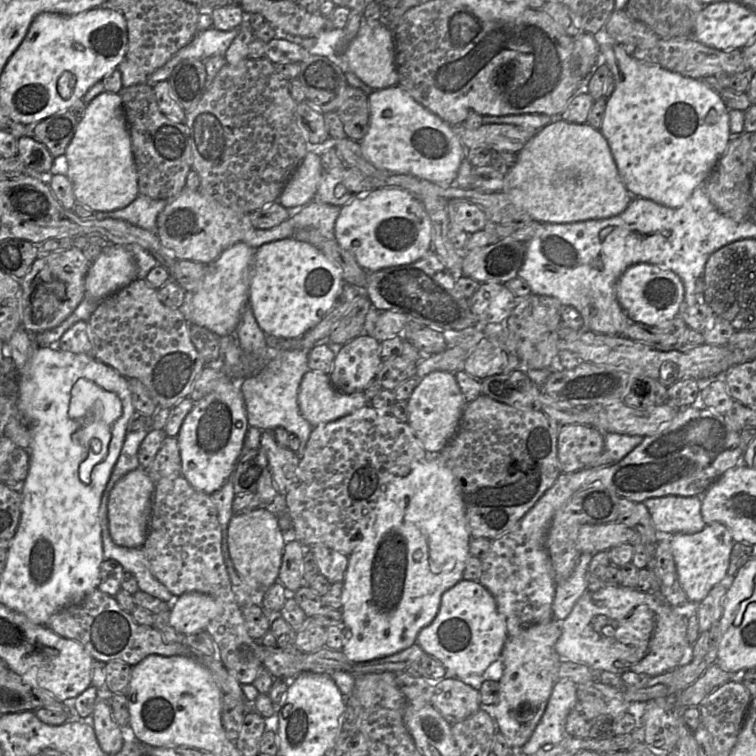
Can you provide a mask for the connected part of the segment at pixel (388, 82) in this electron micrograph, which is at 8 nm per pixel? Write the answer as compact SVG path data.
M364 15L357 35L340 54L340 58L334 58L334 63L345 73L349 71L355 74L357 78L374 90L398 84L393 32L380 22L367 22Z

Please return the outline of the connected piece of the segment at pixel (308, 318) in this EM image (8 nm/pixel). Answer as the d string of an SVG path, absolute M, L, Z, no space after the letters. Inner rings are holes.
M293 237L265 243L254 254L250 307L260 328L272 339L298 339L332 308L345 281L342 271L319 249Z

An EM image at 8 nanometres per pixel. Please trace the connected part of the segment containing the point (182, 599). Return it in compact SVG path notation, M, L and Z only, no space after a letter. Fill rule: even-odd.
M189 592L175 598L171 604L170 624L179 633L196 634L205 631L217 615L218 606L211 596Z

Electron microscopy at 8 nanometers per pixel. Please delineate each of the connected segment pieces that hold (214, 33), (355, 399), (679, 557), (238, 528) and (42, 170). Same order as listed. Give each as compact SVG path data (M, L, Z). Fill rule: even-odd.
M211 27L200 30L188 45L181 48L161 68L148 75L148 84L153 86L157 82L168 80L174 67L182 60L198 59L204 61L206 69L204 90L207 90L226 64L224 55L237 35L238 29L220 31Z
M308 370L299 386L300 412L313 427L337 420L367 404L363 392L339 392L322 372Z
M720 522L707 524L697 533L672 534L670 545L680 584L689 601L700 604L710 590L727 575L733 544L729 529Z
M265 508L234 514L228 527L228 551L233 565L252 590L266 590L279 579L286 542L277 516Z
M22 136L18 139L18 157L25 166L25 174L37 177L44 183L49 184L53 175L50 169L54 157L45 145L32 137Z

